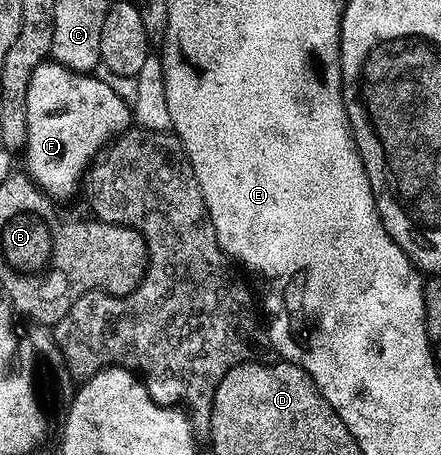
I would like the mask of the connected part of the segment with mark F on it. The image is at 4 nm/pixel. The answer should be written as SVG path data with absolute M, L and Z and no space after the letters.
M45 62L33 70L33 78L29 78L29 94L27 95L27 164L29 175L48 196L71 196L77 192L81 175L86 173L91 160L99 153L99 149L107 147L120 132L127 131L133 124L133 112L128 101L121 99L105 82L101 82L93 74L75 72L63 64Z

